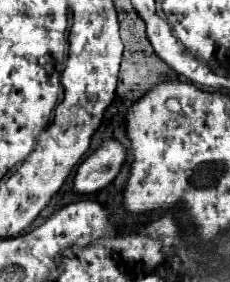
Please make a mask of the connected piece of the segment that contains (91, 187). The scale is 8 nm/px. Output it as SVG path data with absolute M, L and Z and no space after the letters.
M106 140L92 156L88 156L78 166L74 176L74 192L94 194L108 186L120 172L124 158L126 158L124 146L116 140Z

